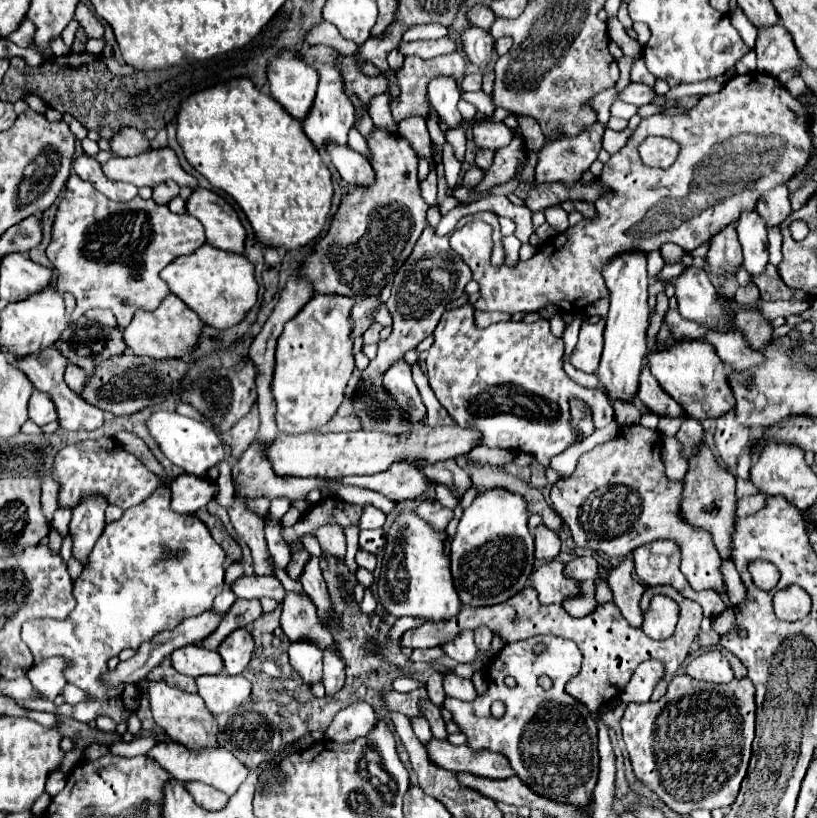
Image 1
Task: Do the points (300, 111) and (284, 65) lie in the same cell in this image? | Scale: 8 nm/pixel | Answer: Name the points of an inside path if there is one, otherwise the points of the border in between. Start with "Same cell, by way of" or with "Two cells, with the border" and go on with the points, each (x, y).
Same cell, by way of (286, 99)

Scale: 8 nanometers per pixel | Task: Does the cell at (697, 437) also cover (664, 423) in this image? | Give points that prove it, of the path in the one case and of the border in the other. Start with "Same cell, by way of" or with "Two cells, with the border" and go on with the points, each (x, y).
Two cells, with the border (676, 437), (677, 432), (679, 432), (679, 428), (681, 428), (681, 424), (683, 424), (683, 419)

